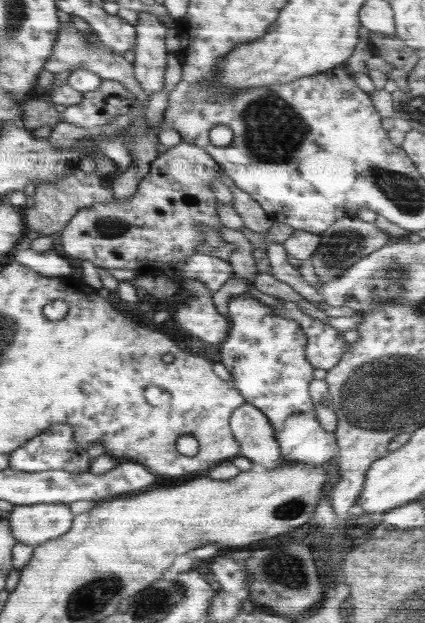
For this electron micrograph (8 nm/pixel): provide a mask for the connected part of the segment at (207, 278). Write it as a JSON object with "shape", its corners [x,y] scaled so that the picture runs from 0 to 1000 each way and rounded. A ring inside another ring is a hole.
{"shape":[[[461,404],[438,414],[435,424],[421,430],[416,446],[461,446],[504,470],[546,443],[546,438],[548,432],[539,421]]]}

